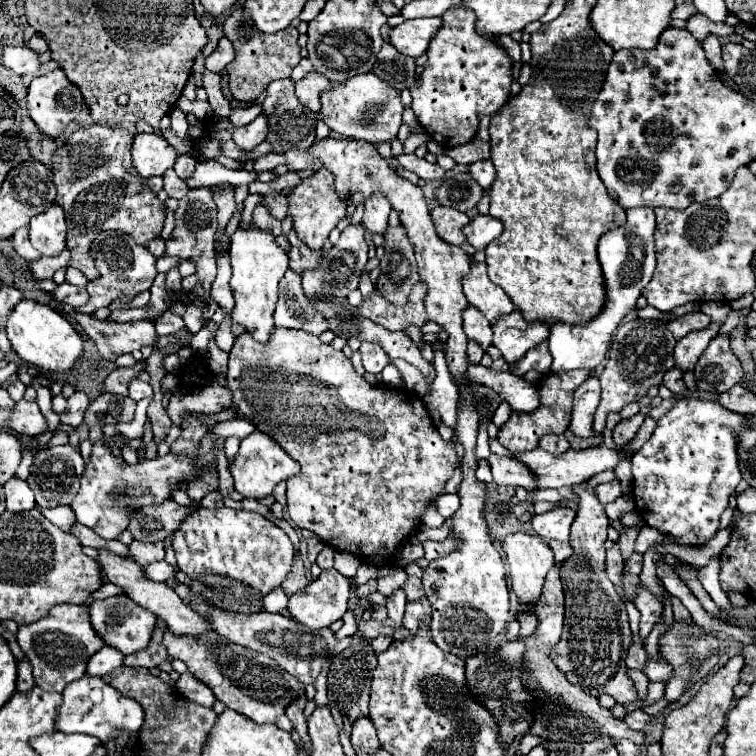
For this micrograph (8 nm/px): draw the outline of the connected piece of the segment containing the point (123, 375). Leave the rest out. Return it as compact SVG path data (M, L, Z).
M143 360L137 364L137 366L133 366L133 368L117 368L115 372L111 372L109 376L107 376L107 380L105 380L105 384L103 384L103 392L113 392L113 394L129 394L127 392L127 388L129 388L129 382L133 380L133 378L137 378L139 376L139 372L143 372L145 368L143 368Z

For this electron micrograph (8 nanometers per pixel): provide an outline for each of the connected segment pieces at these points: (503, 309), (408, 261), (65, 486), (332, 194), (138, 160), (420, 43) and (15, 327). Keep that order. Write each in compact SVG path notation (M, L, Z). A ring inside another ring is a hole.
M471 262L471 272L461 282L469 304L477 306L489 320L497 320L497 316L505 316L515 310L503 288L489 280L485 264Z
M401 224L397 228L387 226L387 230L383 232L383 240L385 254L379 266L381 276L377 280L377 288L381 288L381 294L391 304L403 306L413 284L419 282L413 246Z
M71 444L65 446L51 446L41 452L37 452L33 464L31 464L31 474L27 478L27 484L35 492L35 500L39 508L57 508L57 506L69 506L73 502L73 496L79 490L79 480L83 476L83 456L79 448L73 448Z
M327 170L315 172L311 178L305 178L293 192L289 194L289 212L293 218L293 226L297 230L297 236L311 248L321 250L323 242L329 238L329 232L347 216L347 204L339 198L333 186L333 174Z
M137 134L133 142L133 166L143 178L163 176L177 160L175 148L159 134Z
M419 18L419 20L405 20L403 24L391 28L389 42L405 56L419 58L433 36L437 28L441 26L439 18Z
M23 298L11 310L7 318L7 338L23 362L37 366L43 372L71 370L73 364L79 360L81 346L83 346L83 338L77 334L77 330L69 324L65 316L61 316L49 304L43 304L31 298Z

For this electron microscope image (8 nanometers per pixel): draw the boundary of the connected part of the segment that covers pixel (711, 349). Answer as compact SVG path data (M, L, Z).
M727 334L715 336L715 340L701 354L693 372L697 378L697 388L715 394L727 392L741 380L743 368L737 356L731 352Z

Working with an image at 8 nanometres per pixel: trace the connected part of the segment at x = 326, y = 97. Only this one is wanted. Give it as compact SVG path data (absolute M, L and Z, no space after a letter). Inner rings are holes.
M373 72L357 74L341 84L333 84L329 90L321 92L321 120L339 136L351 140L365 140L371 144L389 142L397 136L401 126L403 104L399 92L387 82L377 78Z

